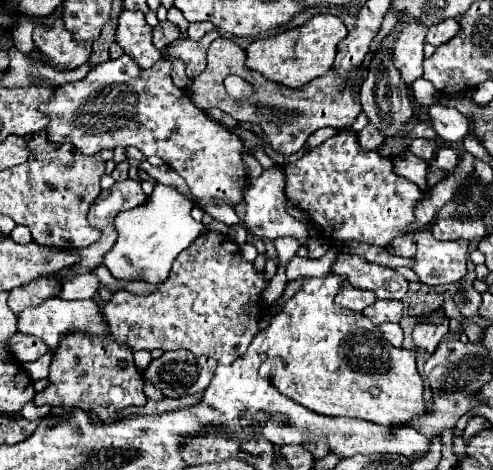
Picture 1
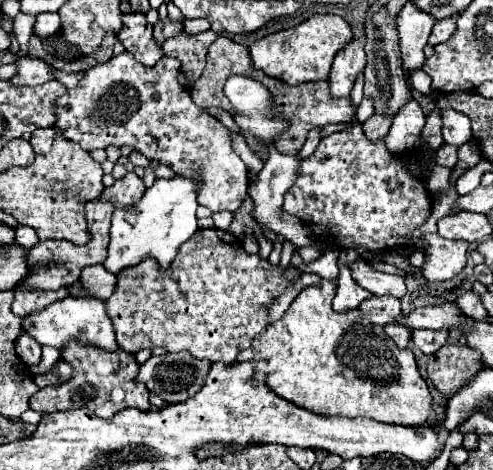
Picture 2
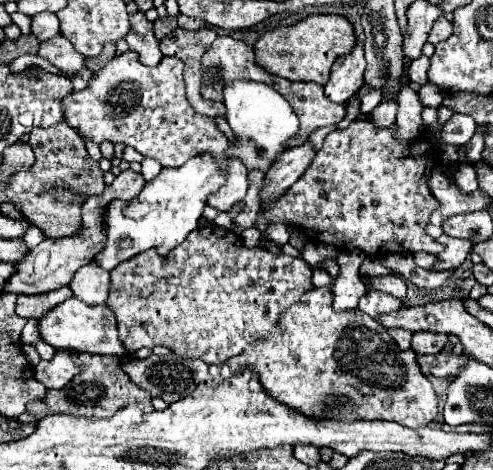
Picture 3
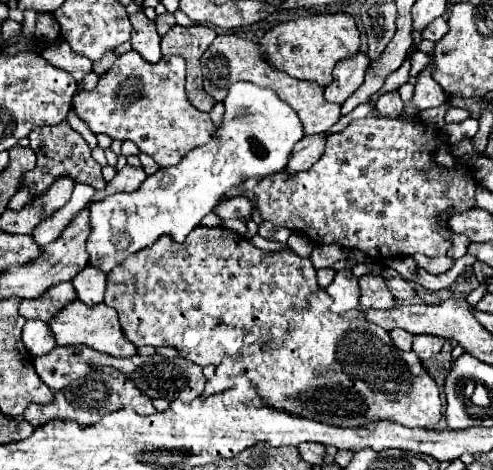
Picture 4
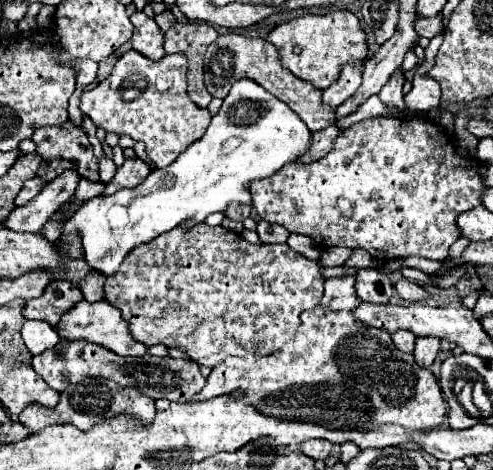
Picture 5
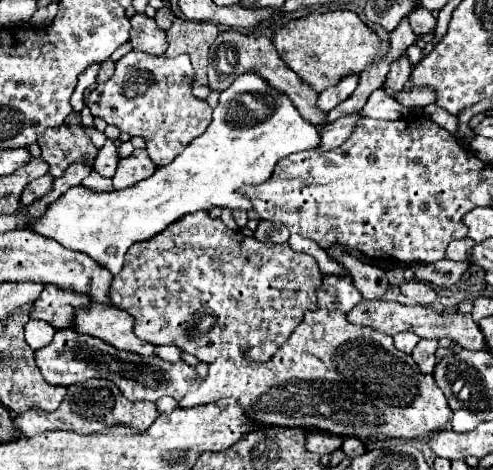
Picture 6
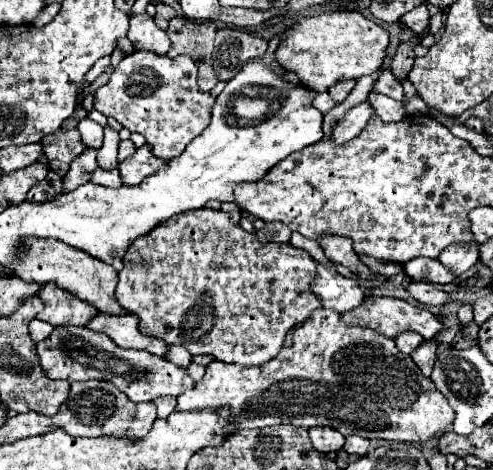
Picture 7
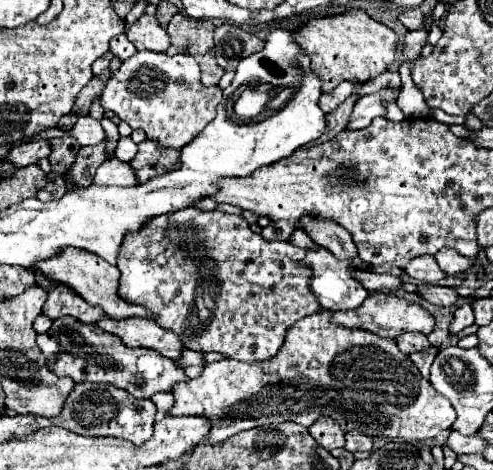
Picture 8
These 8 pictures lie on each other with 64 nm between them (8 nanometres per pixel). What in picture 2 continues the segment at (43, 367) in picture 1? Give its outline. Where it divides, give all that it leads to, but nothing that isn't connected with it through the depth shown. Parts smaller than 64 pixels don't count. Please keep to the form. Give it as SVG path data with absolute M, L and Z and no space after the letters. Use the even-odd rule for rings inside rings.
M44 346L42 348L42 360L36 366L32 366L30 370L34 372L34 376L40 374L40 372L44 374L44 372L48 372L54 366L54 362L58 362L58 358L60 358L60 350L50 348L50 346Z

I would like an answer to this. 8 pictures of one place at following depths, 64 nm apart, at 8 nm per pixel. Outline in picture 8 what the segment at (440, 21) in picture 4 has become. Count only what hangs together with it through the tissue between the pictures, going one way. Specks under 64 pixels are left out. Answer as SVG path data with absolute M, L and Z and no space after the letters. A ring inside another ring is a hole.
M410 8L410 10L404 10L398 20L408 28L408 30L420 30L424 28L424 14L418 10L418 8Z

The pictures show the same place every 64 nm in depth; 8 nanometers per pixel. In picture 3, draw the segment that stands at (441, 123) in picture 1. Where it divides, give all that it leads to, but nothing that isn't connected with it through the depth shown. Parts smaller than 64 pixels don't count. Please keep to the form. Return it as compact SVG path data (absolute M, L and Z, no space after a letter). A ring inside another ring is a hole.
M454 114L442 128L442 140L452 146L464 146L470 140L470 132L476 130L476 124L470 122L466 114Z

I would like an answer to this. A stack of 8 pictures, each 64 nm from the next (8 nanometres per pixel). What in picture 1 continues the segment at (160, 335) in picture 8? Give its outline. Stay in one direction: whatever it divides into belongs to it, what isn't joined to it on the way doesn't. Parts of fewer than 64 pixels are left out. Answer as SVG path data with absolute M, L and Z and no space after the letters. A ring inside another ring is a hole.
M48 298L42 304L34 306L34 308L26 308L18 314L18 330L24 334L32 334L42 338L50 350L56 348L56 344L60 342L62 336L66 336L68 332L90 332L90 334L108 334L108 324L102 318L100 306L94 300L62 300L62 298Z

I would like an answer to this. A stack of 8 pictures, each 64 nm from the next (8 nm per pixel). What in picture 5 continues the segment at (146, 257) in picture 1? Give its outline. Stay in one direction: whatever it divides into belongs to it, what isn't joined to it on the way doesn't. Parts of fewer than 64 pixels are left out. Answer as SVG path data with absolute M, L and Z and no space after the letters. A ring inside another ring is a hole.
M238 80L236 84L232 84L228 96L224 98L222 110L218 112L218 116L212 118L212 124L208 126L206 134L196 144L188 146L188 150L182 152L174 164L170 164L168 168L154 168L148 174L148 178L132 190L120 190L112 196L96 196L96 198L84 202L62 224L62 230L64 230L62 238L68 236L70 232L76 232L78 236L82 236L88 264L94 270L102 272L104 276L110 276L112 272L116 272L116 268L122 264L122 260L128 256L128 252L132 252L134 248L138 248L142 244L152 242L156 236L160 236L176 226L184 226L184 230L188 230L194 224L200 224L208 214L222 212L230 202L250 204L252 198L250 198L250 192L244 192L244 184L272 176L284 164L294 162L300 156L300 152L308 150L310 136L312 136L312 132L306 128L306 124L300 120L300 116L296 112L292 112L282 100L278 100L268 90L252 84L250 80ZM240 104L244 108L242 116L240 116ZM250 110L256 110L258 116L248 118Z

